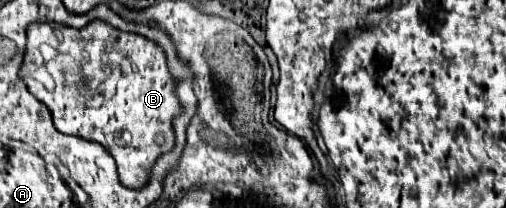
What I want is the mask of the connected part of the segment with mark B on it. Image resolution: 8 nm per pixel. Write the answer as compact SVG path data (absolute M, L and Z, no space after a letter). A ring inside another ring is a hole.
M94 20L90 22L88 26L84 26L82 30L76 30L76 28L70 28L70 26L64 26L64 24L58 24L58 22L34 22L34 24L28 24L26 28L26 52L24 52L24 62L22 62L22 68L20 68L20 78L24 80L26 88L40 100L46 104L46 108L50 110L52 114L52 120L54 120L54 126L56 130L64 132L64 134L72 134L72 136L80 136L84 140L90 140L90 142L98 142L104 146L104 150L114 158L116 166L118 166L118 174L120 174L120 184L126 186L126 188L134 188L134 190L140 190L148 184L150 180L150 168L154 166L154 162L170 152L176 144L176 136L174 136L174 126L172 126L172 120L182 112L182 104L176 96L176 80L174 76L170 74L168 70L168 64L166 64L166 52L152 40L140 36L140 34L128 34L128 32L122 32L122 30L114 30L112 26L100 22L100 20ZM112 62L118 62L120 68L122 68L122 76L116 84L116 88L112 92L106 92L102 90L102 84L106 80L106 68L112 64Z

